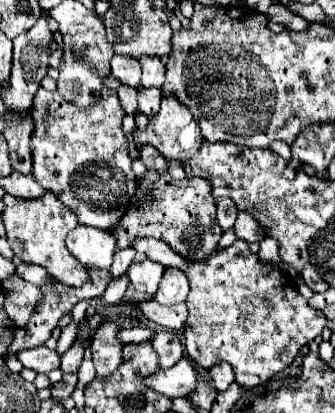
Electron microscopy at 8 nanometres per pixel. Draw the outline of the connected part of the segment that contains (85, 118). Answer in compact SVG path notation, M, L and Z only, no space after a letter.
M103 90L94 105L80 108L63 100L53 92L45 102L33 102L33 120L35 132L31 136L31 156L33 170L31 176L45 188L57 194L57 198L77 214L79 224L111 230L125 212L125 206L133 200L135 194L135 174L131 170L131 156L127 150L127 138L121 130L121 118L125 110L119 106L115 90Z

